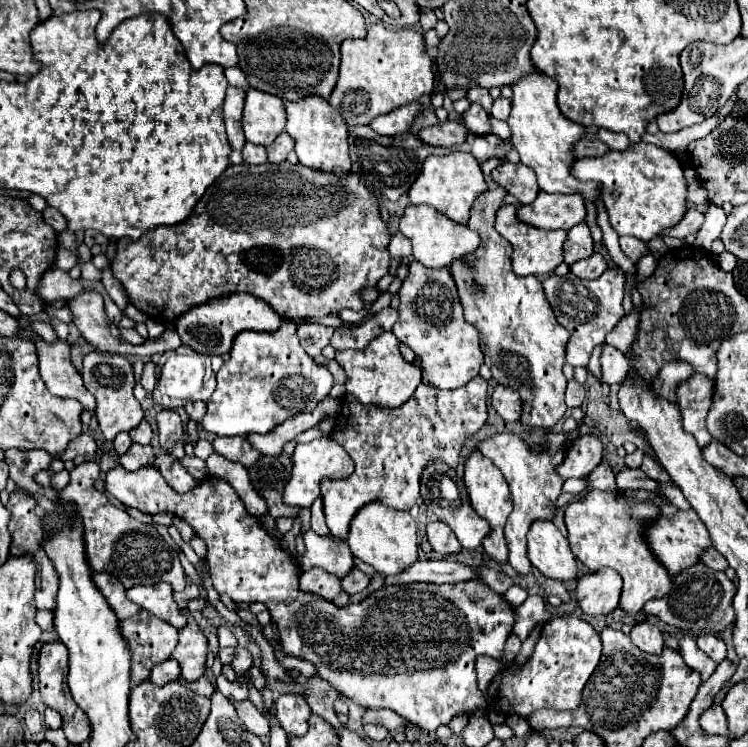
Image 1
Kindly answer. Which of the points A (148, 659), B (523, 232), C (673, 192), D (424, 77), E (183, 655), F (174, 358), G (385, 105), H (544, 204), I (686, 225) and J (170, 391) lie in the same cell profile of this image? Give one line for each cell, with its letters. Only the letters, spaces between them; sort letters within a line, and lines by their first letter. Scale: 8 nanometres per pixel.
A
B
C
D G
E
F J
H
I

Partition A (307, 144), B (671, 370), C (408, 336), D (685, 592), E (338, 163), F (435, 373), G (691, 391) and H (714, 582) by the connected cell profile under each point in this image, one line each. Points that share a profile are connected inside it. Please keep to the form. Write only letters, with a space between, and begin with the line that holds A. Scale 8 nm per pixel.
A E
B
C F
D H
G

